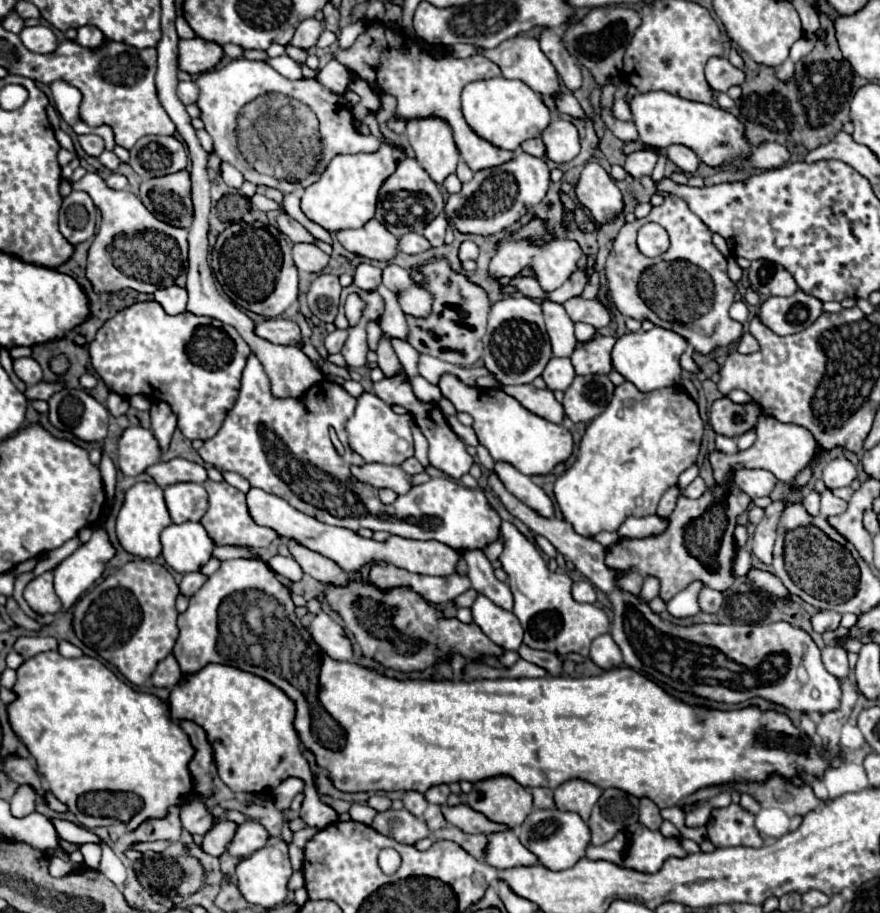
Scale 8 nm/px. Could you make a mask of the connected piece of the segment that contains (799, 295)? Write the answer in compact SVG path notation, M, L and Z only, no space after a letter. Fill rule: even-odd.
M796 290L786 298L770 296L760 306L762 322L780 336L802 332L814 324L822 312L822 302L802 290Z

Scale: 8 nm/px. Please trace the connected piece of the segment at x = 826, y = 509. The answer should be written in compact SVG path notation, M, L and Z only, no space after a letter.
M824 490L824 492L822 492L822 504L820 504L820 514L822 514L822 516L828 518L828 516L834 516L834 514L842 514L846 506L848 506L848 504L846 504L844 500L836 498L830 490Z

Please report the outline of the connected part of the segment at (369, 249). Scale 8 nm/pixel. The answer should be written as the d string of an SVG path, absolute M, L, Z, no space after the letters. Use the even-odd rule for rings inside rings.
M370 220L356 230L338 230L334 236L348 252L370 260L390 260L396 256L398 238L378 220Z

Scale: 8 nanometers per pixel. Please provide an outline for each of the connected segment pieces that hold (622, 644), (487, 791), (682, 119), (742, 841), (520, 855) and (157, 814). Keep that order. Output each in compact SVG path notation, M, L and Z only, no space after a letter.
M490 472L490 488L498 494L506 510L522 520L536 534L548 538L554 548L572 560L578 572L582 572L596 588L600 588L614 612L610 634L624 654L624 664L640 674L668 684L680 692L692 692L714 702L740 704L752 696L762 696L774 704L782 704L790 710L802 712L830 712L840 706L840 682L822 664L820 648L814 644L808 632L788 622L772 622L758 626L734 626L734 624L690 624L680 626L664 622L648 602L638 594L622 590L616 580L624 574L612 570L604 562L604 548L580 534L560 518L542 518L516 496L512 496Z
M492 776L472 784L468 804L494 822L518 828L532 812L532 794L510 776Z
M646 92L636 94L630 100L632 122L636 124L638 136L646 146L668 148L672 144L688 146L696 156L708 166L718 166L730 162L736 168L744 166L744 160L750 152L750 146L744 140L744 126L730 112L716 108L712 104L690 102L668 92Z
M738 804L714 810L714 824L708 826L708 838L716 848L720 846L762 846L762 838L754 828L754 816Z
M496 832L490 834L486 862L500 870L508 870L516 866L534 866L538 864L538 858L534 858L534 854L522 846L514 832Z
M42 652L28 658L18 668L18 680L12 690L18 694L18 698L8 706L12 730L36 758L44 786L50 788L50 792L64 802L72 814L76 814L82 826L94 828L110 826L114 822L112 818L92 818L78 810L78 796L90 790L136 792L144 800L144 808L136 816L136 822L140 824L150 818L164 818L172 806L178 808L196 800L194 778L188 768L190 758L194 758L194 746L190 746L190 738L186 738L186 732L178 722L170 718L170 706L154 694L136 692L100 660L90 656L64 658L58 652Z

